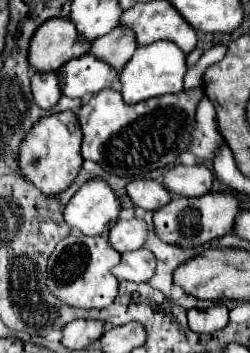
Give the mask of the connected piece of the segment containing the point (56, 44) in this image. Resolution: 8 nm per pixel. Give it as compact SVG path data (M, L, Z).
M50 18L32 36L30 66L56 72L64 62L90 52L90 44L76 38L76 26L72 26L70 18Z

